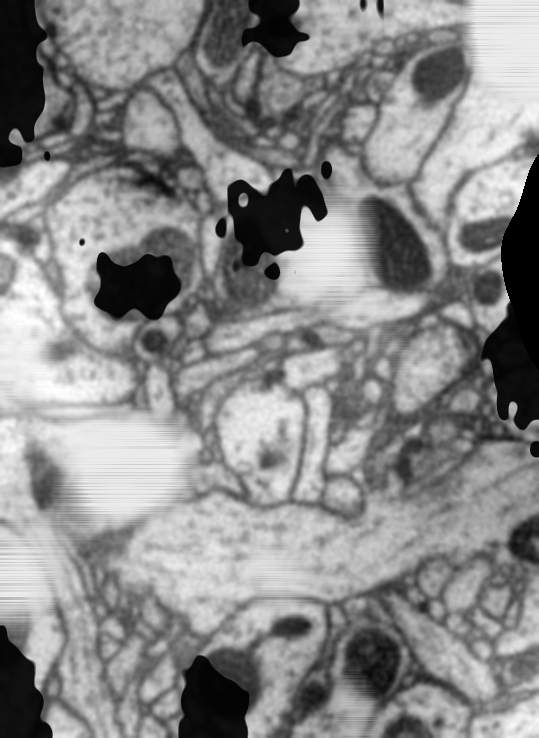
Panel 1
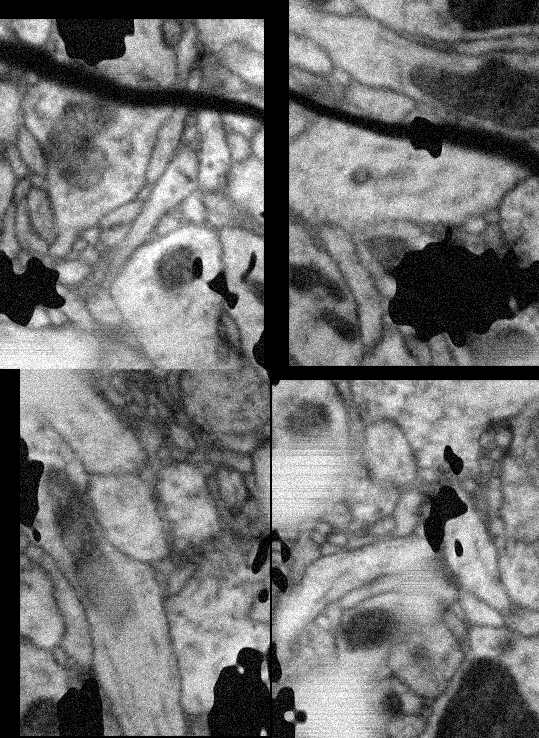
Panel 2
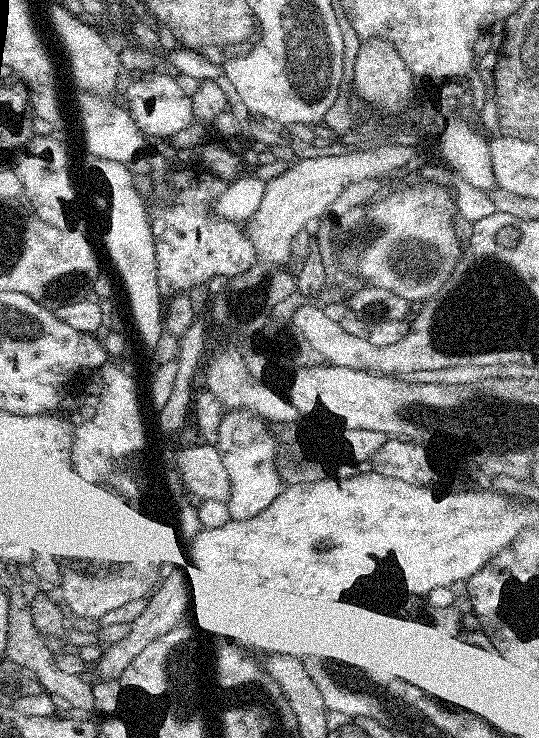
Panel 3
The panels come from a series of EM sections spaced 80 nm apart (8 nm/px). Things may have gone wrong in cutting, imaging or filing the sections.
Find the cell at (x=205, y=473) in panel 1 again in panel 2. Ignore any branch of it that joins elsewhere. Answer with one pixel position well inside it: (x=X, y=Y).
(x=388, y=106)

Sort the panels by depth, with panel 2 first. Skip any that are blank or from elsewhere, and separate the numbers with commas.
2, 3, 1

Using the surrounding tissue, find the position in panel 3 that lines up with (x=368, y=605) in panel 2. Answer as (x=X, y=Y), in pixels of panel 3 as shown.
(x=354, y=212)

